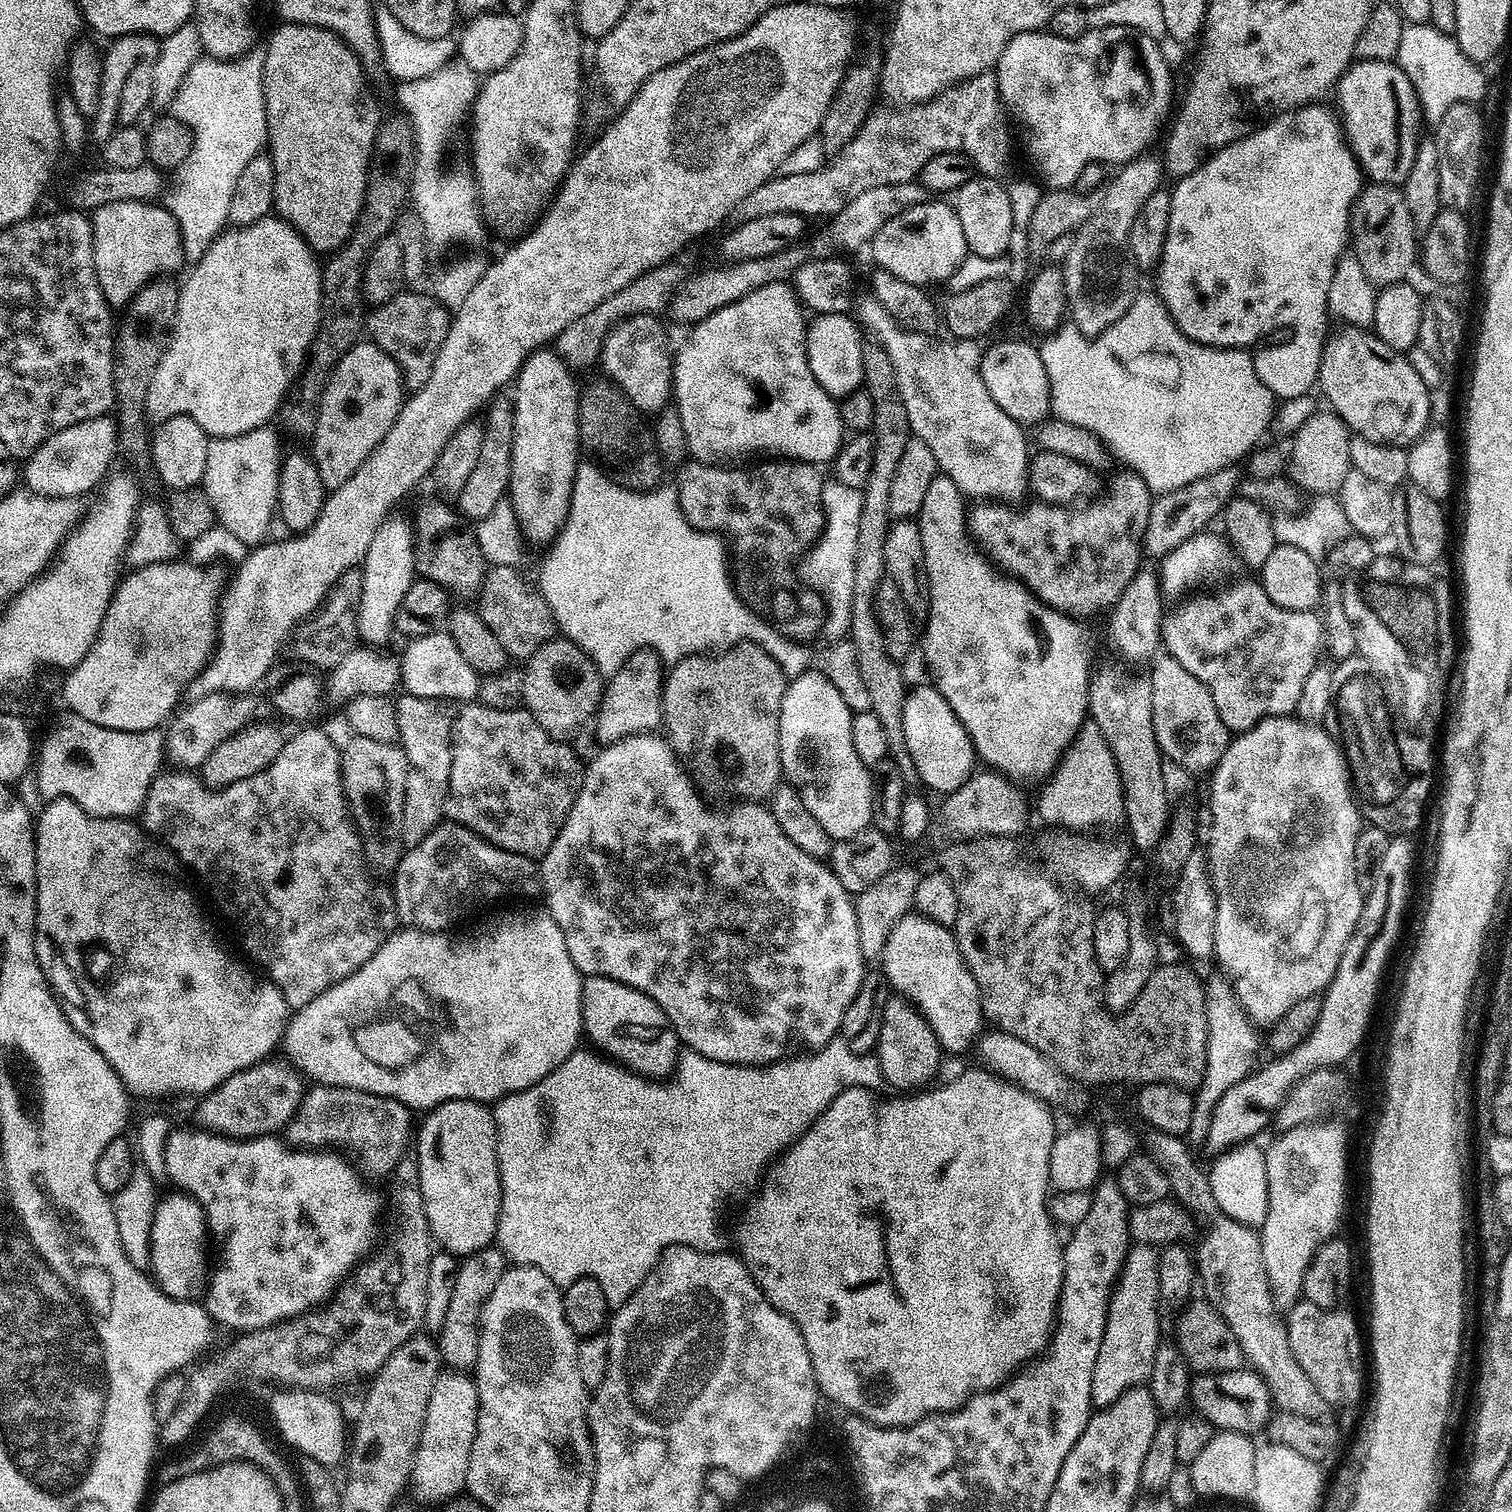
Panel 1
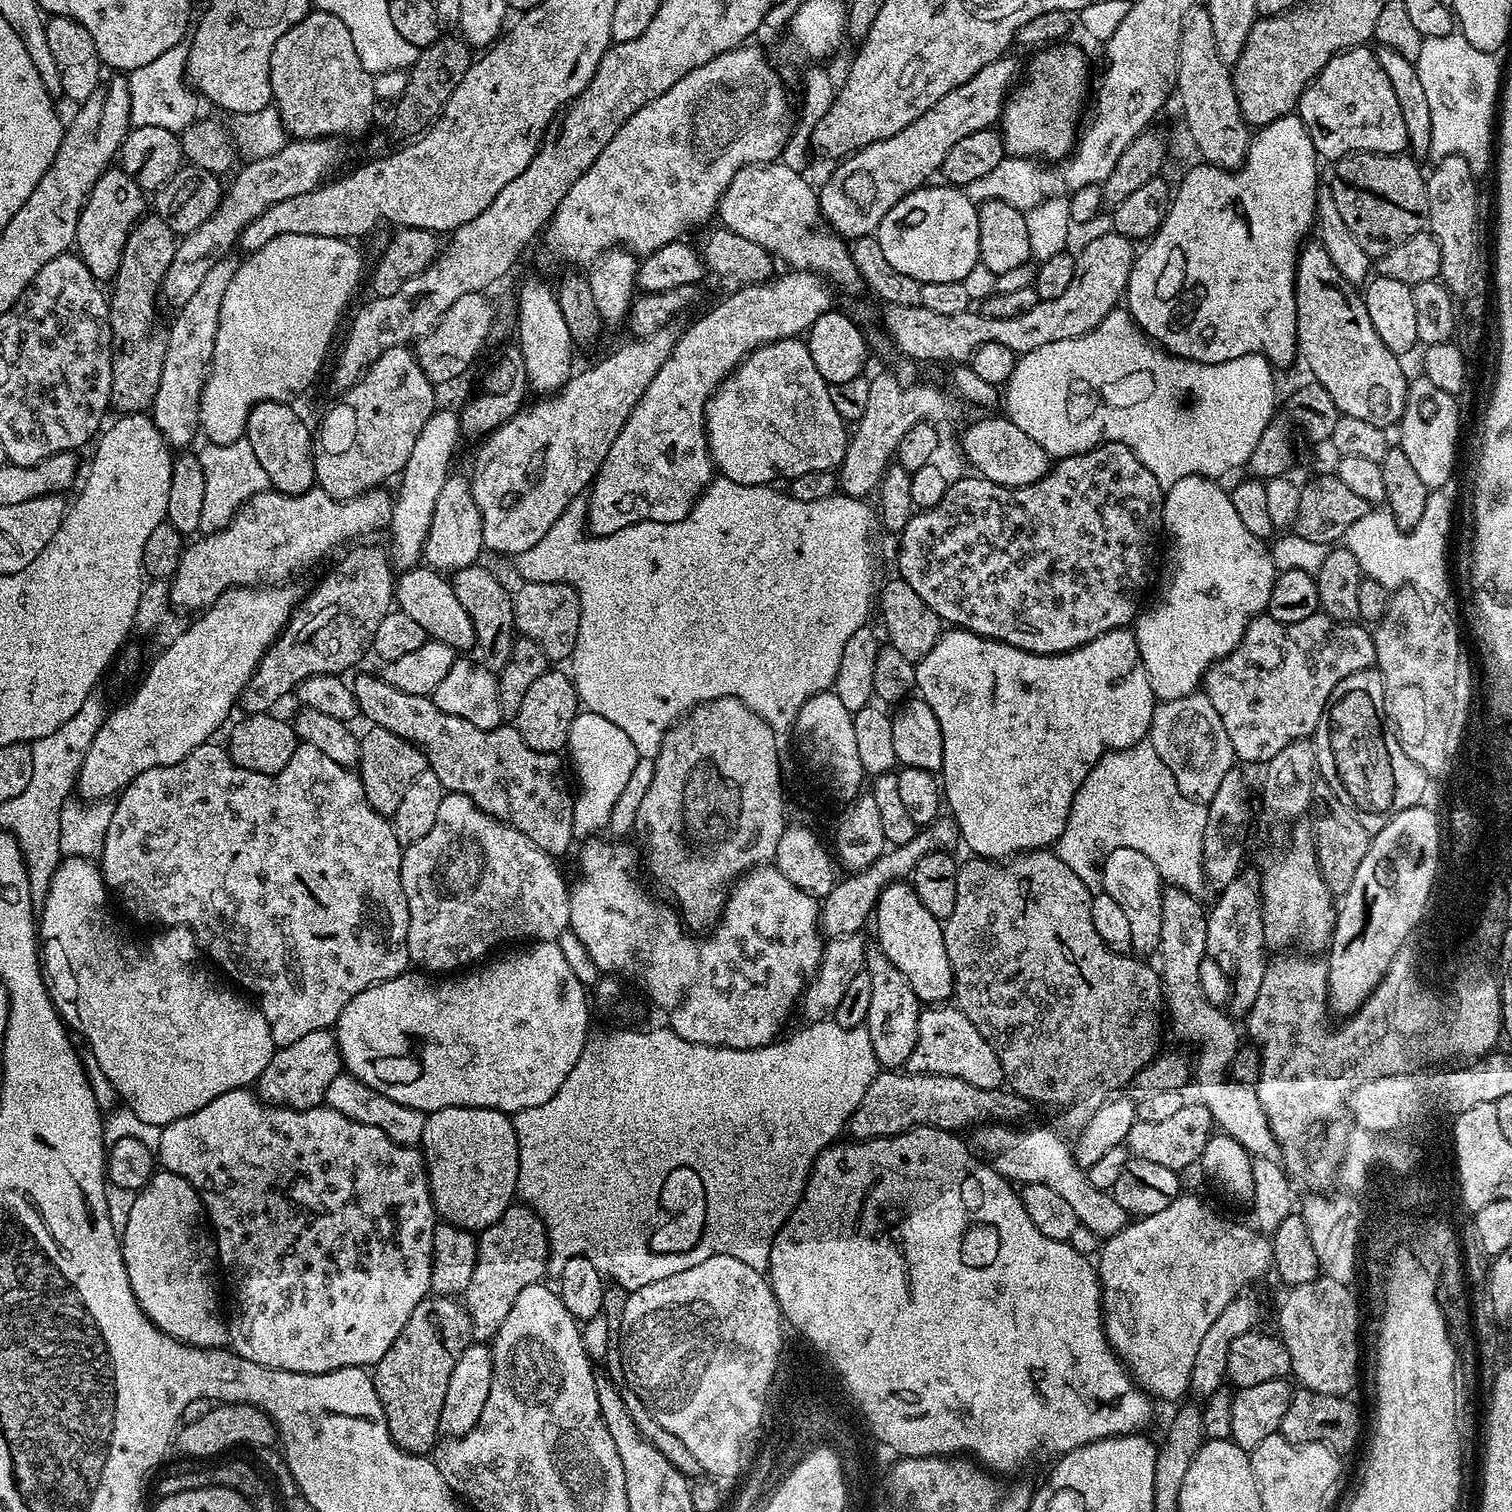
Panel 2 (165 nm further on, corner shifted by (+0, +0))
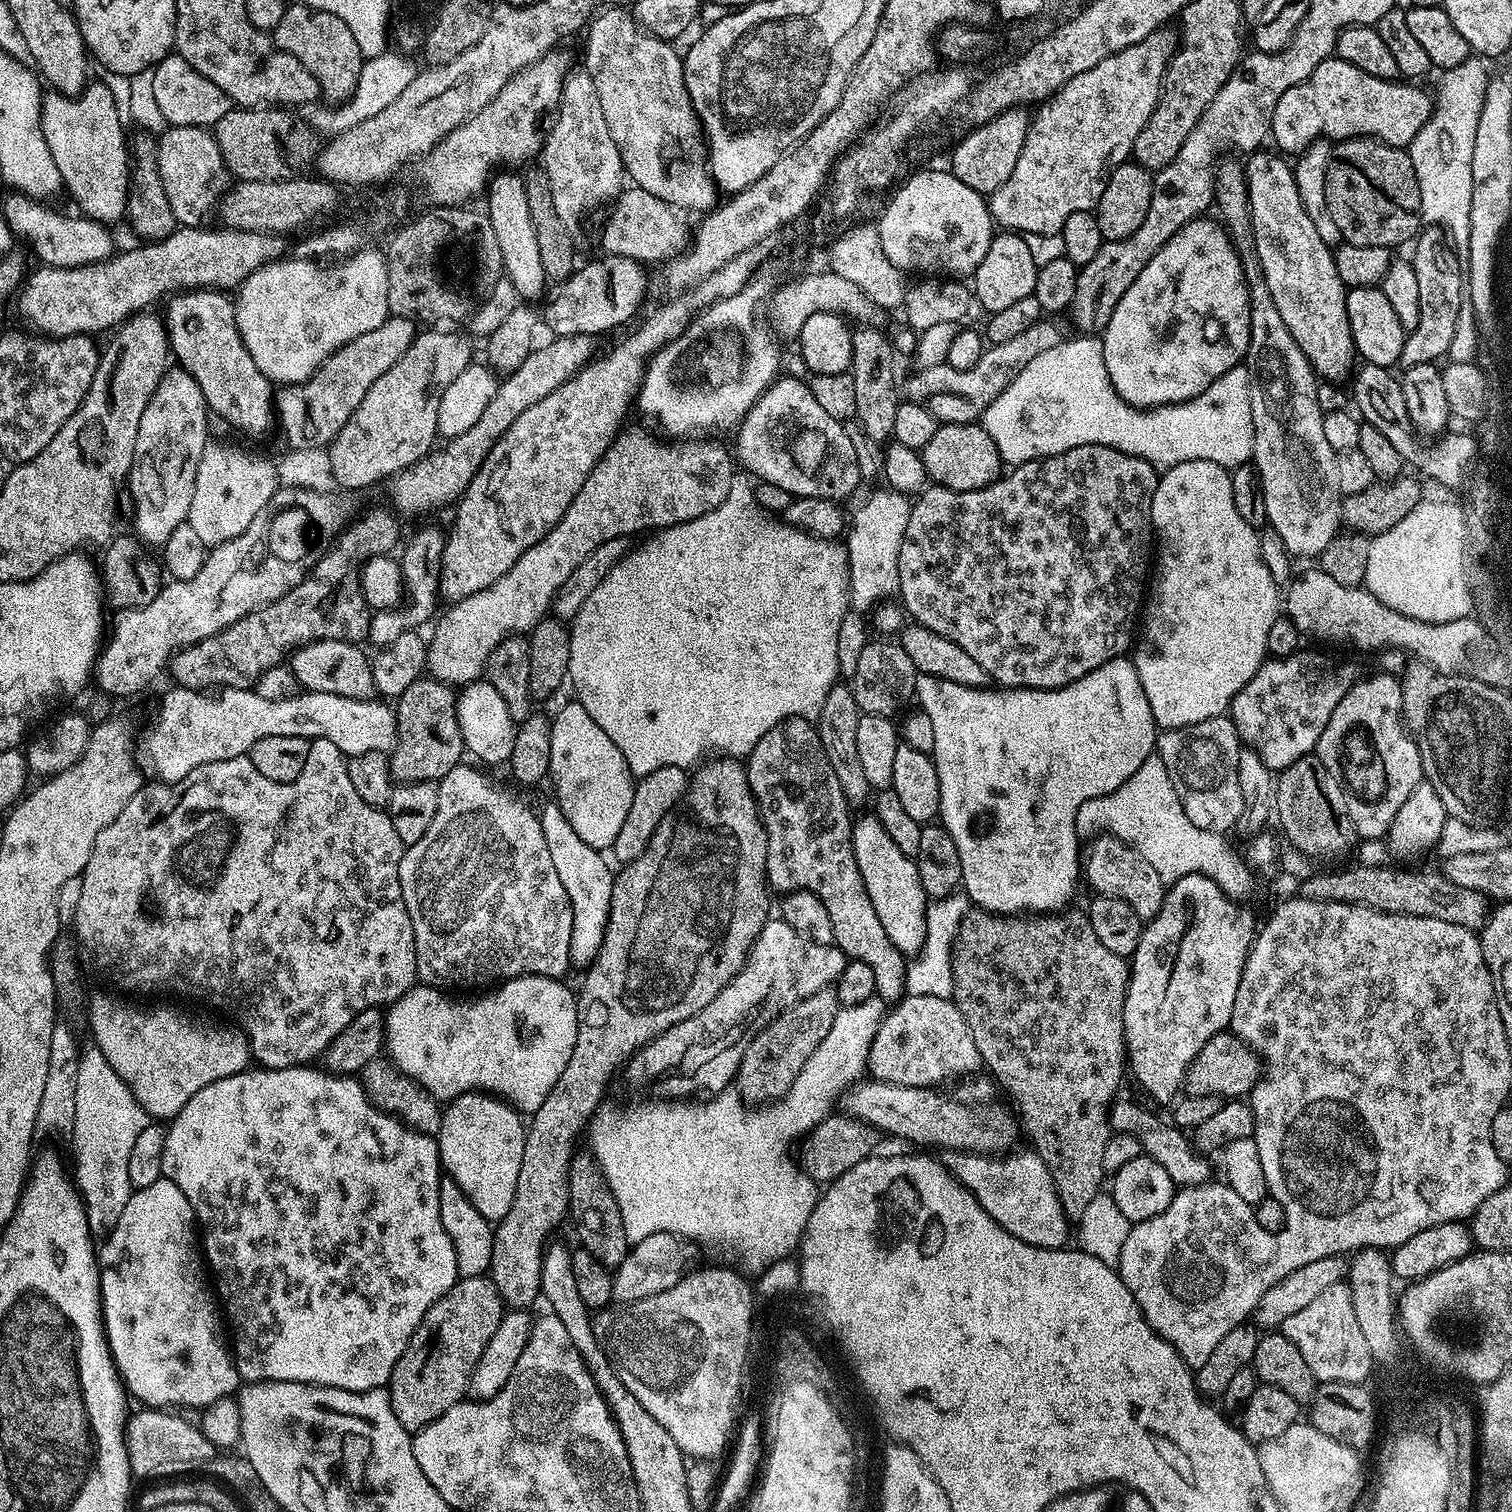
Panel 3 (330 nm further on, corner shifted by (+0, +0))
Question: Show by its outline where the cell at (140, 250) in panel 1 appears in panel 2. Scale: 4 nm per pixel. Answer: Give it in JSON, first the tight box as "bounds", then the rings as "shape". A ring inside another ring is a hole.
{"bounds":[74,166,145,282],"shape":[[[119,166],[109,167],[97,178],[97,184],[93,186],[78,218],[74,243],[81,262],[86,266],[86,270],[90,270],[90,274],[97,282],[111,281],[119,270],[126,238],[132,232],[136,221],[145,215],[144,199],[145,193]]]}

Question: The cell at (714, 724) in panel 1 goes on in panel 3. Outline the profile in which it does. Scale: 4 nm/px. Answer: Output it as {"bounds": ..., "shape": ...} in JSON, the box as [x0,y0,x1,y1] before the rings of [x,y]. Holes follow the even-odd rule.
{"bounds":[490,758,770,1309],"shape":[[[736,758],[716,759],[720,760],[709,759],[691,773],[688,808],[673,810],[662,818],[645,852],[615,873],[604,941],[596,960],[583,973],[584,985],[576,996],[578,1038],[574,1054],[554,1082],[554,1090],[546,1094],[546,1102],[527,1121],[518,1190],[514,1190],[510,1210],[494,1228],[490,1275],[509,1309],[527,1309],[540,1296],[544,1249],[553,1239],[552,1231],[569,1215],[568,1171],[578,1148],[576,1139],[601,1107],[600,1099],[612,1075],[644,1045],[707,1006],[740,973],[752,943],[770,919],[766,830],[750,790],[748,769]]]}

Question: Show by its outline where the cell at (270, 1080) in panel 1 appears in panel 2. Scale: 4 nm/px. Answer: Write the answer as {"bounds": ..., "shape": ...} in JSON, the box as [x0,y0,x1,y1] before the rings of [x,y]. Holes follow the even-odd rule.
{"bounds":[254,1028,341,1108],"shape":[[[319,1028],[306,1034],[306,1038],[298,1038],[298,1042],[277,1047],[254,1088],[260,1099],[270,1104],[285,1108],[315,1108],[325,1103],[327,1087],[341,1072],[340,1045],[329,1029]]]}

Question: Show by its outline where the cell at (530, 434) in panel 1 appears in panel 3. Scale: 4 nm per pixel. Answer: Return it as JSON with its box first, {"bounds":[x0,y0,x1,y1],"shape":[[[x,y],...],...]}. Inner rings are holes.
{"bounds":[486,170,546,298],"shape":[[[504,170],[493,175],[486,189],[486,197],[488,196],[486,215],[490,226],[494,226],[494,235],[498,238],[498,247],[502,249],[506,278],[514,282],[514,290],[518,290],[521,298],[540,295],[540,297],[543,297],[546,292],[546,277],[542,270],[542,257],[538,255],[534,222],[530,218],[530,210],[526,206],[524,178],[523,175],[517,174],[515,176],[512,172],[515,171]]]}

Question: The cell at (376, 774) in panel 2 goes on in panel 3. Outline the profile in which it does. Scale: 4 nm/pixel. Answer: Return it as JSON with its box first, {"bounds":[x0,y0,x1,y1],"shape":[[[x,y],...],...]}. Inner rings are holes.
{"bounds":[388,678,466,784],"shape":[[[421,678],[398,698],[396,710],[396,747],[388,765],[393,781],[401,784],[440,781],[465,759],[466,749],[456,713],[457,693],[441,680]]]}

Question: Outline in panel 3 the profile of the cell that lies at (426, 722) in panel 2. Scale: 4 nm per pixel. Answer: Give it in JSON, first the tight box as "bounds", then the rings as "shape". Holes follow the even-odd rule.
{"bounds":[290,640,377,700],"shape":[[[315,640],[296,649],[290,657],[290,667],[297,685],[310,692],[342,694],[346,698],[358,698],[359,700],[373,699],[377,695],[377,690],[372,677],[372,662],[369,653],[364,653],[360,647],[359,643],[351,640]]]}

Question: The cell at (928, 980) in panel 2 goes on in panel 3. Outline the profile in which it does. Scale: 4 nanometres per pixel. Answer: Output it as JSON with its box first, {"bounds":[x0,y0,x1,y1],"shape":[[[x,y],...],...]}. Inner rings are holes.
{"bounds":[852,814,930,957],"shape":[[[868,814],[861,820],[859,817],[853,823],[852,845],[858,874],[862,874],[866,894],[870,894],[870,902],[874,902],[874,910],[886,935],[905,957],[915,956],[924,949],[926,942],[926,910],[930,903],[929,896],[922,890],[922,878],[918,878],[915,859],[898,850],[890,834],[886,834],[886,826],[882,826],[874,814]]]}

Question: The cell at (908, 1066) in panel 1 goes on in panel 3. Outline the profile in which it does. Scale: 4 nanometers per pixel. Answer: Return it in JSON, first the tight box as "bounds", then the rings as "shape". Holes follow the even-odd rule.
{"bounds":[746,716,908,1002],"shape":[[[791,716],[788,720],[778,722],[778,726],[766,730],[766,734],[762,734],[762,738],[758,738],[754,750],[746,758],[746,767],[748,769],[750,790],[756,796],[756,803],[760,806],[760,821],[763,822],[766,830],[766,874],[768,875],[769,889],[773,893],[780,892],[779,894],[789,892],[812,892],[815,894],[826,906],[826,914],[830,914],[830,922],[834,926],[835,947],[842,949],[849,960],[866,962],[866,966],[870,966],[870,970],[874,970],[876,995],[882,997],[886,1002],[899,1001],[905,995],[908,983],[908,960],[904,953],[898,950],[898,946],[894,946],[894,942],[890,942],[890,938],[886,935],[886,930],[882,927],[882,922],[874,910],[874,902],[870,902],[870,894],[866,894],[862,874],[858,874],[858,862],[854,858],[854,846],[852,845],[854,816],[848,813],[850,805],[844,796],[842,782],[838,782],[838,774],[834,774],[834,766],[830,766],[829,760],[826,759],[826,750],[822,750],[822,742],[820,741],[820,735],[816,732],[815,723],[811,720],[803,720],[800,716]]]}

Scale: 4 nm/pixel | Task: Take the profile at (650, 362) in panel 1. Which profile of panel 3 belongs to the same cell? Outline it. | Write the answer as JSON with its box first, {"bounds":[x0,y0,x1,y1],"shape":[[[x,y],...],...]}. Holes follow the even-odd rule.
{"bounds":[542,70,626,230],"shape":[[[572,70],[564,79],[559,109],[546,132],[542,167],[550,178],[550,194],[554,197],[558,218],[562,218],[562,222],[566,222],[566,226],[571,230],[578,229],[580,220],[591,208],[615,201],[626,187],[624,163],[620,152],[614,146],[614,138],[610,138],[610,129],[607,128],[606,118],[602,115],[602,102],[598,102],[598,90],[594,90],[594,82],[589,72]]]}

